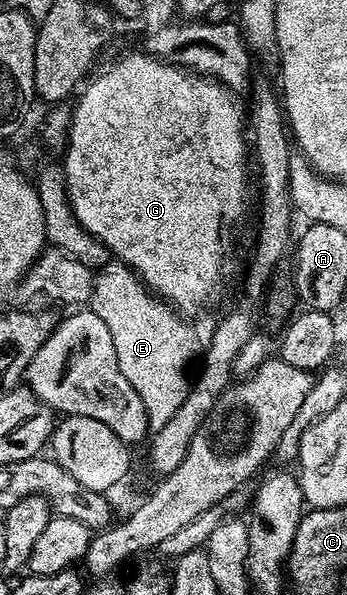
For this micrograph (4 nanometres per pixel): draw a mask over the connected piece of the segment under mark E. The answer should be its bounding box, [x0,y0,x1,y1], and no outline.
[91,262,203,430]

